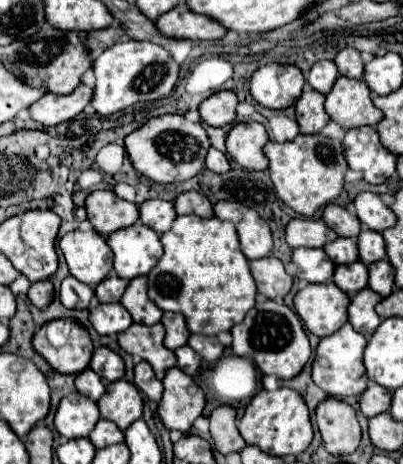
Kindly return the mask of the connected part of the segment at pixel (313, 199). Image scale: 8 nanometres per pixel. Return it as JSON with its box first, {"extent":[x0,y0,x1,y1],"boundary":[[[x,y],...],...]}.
{"extent":[264,134,348,216],"boundary":[[[322,134],[296,136],[292,142],[268,142],[264,154],[270,160],[270,180],[276,196],[302,216],[314,216],[320,206],[326,206],[338,198],[344,188],[344,172],[348,170],[340,140],[326,138]]]}

